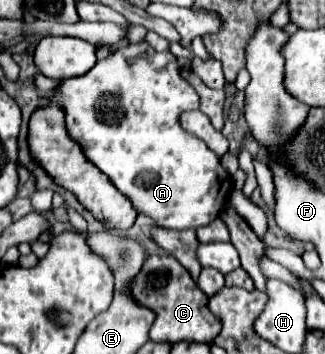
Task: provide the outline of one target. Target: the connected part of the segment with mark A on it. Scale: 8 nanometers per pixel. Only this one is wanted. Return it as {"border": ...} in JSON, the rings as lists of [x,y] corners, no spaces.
{"border":[[[148,42],[126,44],[108,58],[98,60],[90,72],[78,78],[58,80],[58,88],[46,100],[64,110],[70,138],[94,166],[102,168],[100,172],[110,178],[118,192],[130,198],[136,212],[172,230],[196,230],[218,218],[232,190],[232,178],[222,168],[220,158],[206,148],[206,142],[198,140],[198,136],[190,136],[190,132],[178,124],[178,112],[196,110],[200,106],[200,96],[190,88],[190,82],[180,76],[180,66],[172,52],[156,52]]]}

